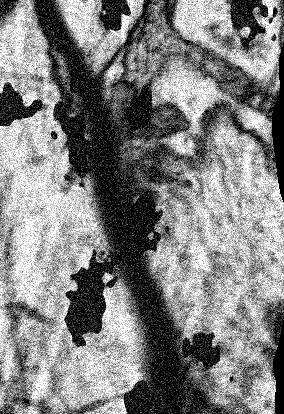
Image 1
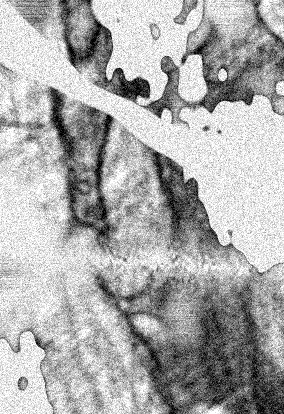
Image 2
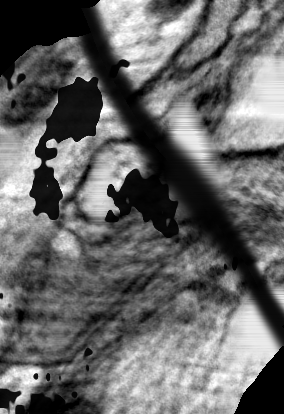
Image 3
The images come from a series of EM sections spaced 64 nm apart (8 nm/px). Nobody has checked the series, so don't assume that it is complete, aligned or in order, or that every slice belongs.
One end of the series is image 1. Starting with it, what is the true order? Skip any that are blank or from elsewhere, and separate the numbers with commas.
1, 2, 3

